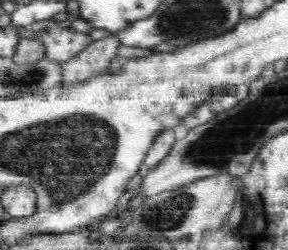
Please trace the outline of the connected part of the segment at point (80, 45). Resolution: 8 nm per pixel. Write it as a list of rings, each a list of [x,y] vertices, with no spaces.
[[[60,20],[44,24],[34,37],[44,46],[44,57],[59,61],[61,65],[75,58],[79,52],[91,46],[91,37],[87,33],[75,31],[70,26],[63,27]]]

